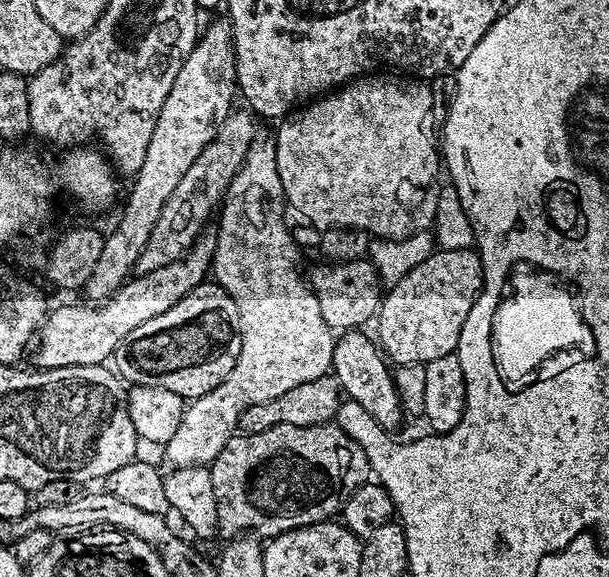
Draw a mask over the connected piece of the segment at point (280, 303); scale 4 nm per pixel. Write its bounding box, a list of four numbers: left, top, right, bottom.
[163,141,335,468]

